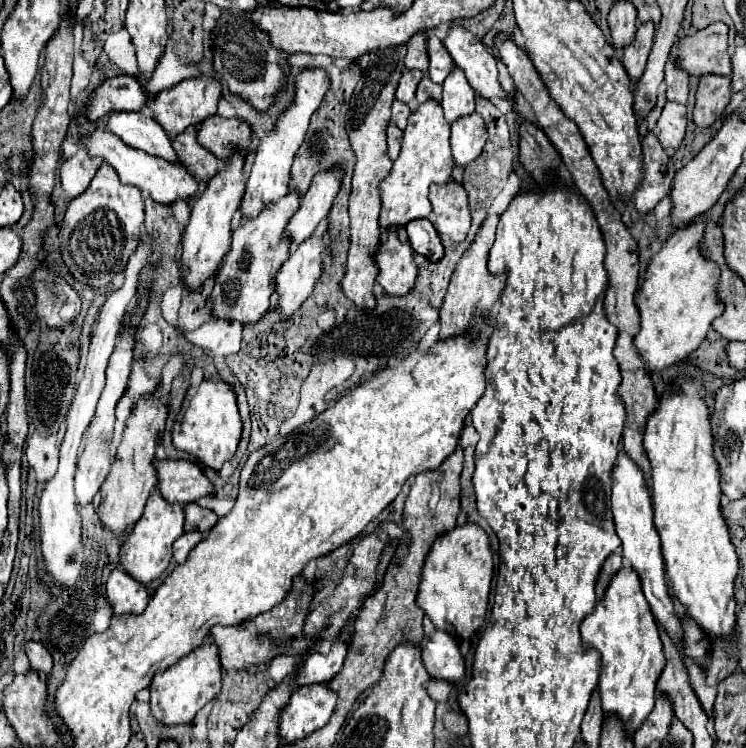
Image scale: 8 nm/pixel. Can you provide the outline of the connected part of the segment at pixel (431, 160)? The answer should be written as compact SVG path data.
M426 101L408 119L402 139L400 157L394 161L390 175L378 185L382 211L378 217L380 229L404 227L412 219L424 219L432 211L428 201L428 187L432 183L448 183L454 161L450 155L450 123L442 115L436 101Z

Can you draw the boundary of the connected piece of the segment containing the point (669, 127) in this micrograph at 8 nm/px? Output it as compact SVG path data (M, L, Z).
M666 103L656 123L656 135L662 147L670 153L676 153L682 145L684 133L686 133L686 105Z

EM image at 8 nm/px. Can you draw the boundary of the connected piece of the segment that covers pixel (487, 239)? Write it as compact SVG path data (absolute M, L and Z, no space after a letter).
M492 217L492 219L484 219L472 245L466 249L466 253L462 255L462 259L458 261L456 269L454 269L454 275L450 279L450 285L448 285L448 291L444 295L444 303L440 307L440 337L448 339L450 335L460 335L468 323L474 323L478 317L478 311L484 307L484 309L496 309L498 303L500 303L500 295L506 287L506 279L504 275L492 275L486 267L488 263L488 251L494 243L494 233L496 233L496 223L498 219Z

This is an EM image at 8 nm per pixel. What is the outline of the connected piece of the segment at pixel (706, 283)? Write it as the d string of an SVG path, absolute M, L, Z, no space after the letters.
M702 217L696 223L692 223L690 227L680 227L666 241L666 247L662 247L650 259L644 283L640 285L640 291L634 299L638 313L640 313L640 331L634 335L634 347L642 355L642 363L646 365L646 371L650 371L650 373L658 373L674 363L680 363L692 351L696 351L696 347L706 339L710 323L724 311L724 305L716 297L716 287L718 287L716 279L720 277L720 271L718 271L716 263L706 261L698 251L698 243L700 243L702 235L704 235Z

